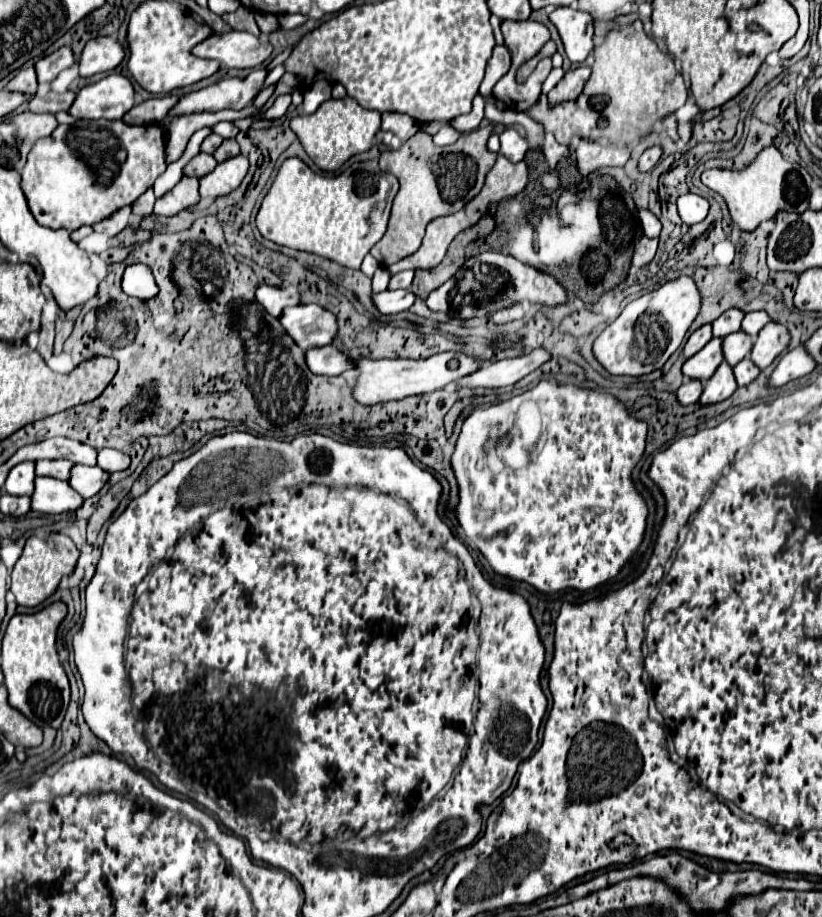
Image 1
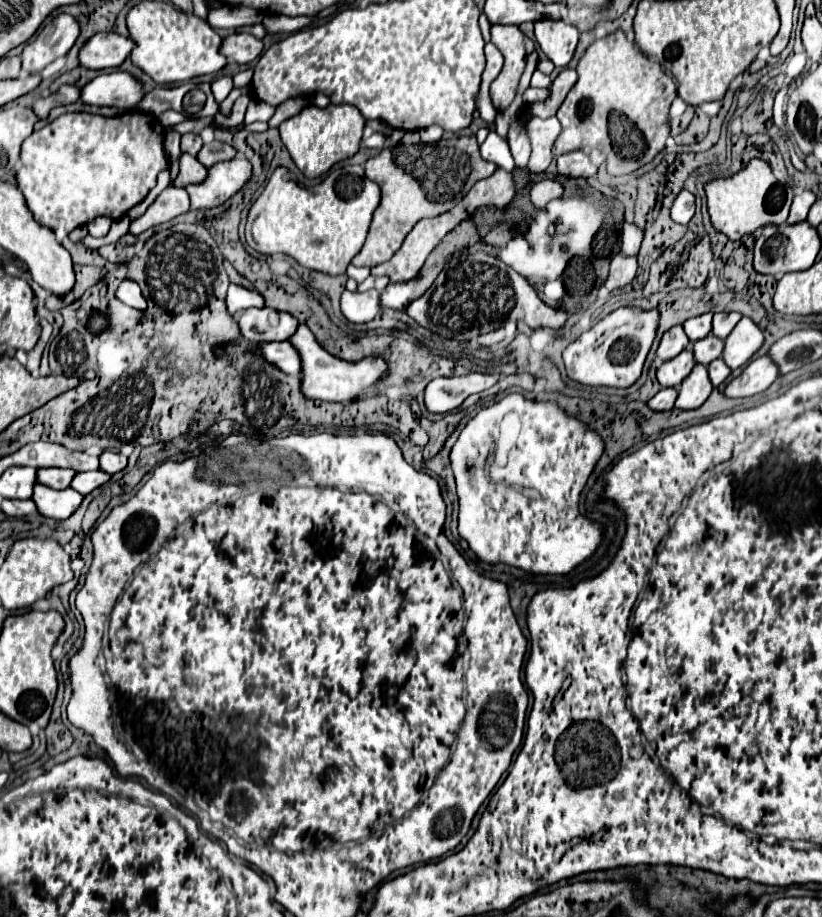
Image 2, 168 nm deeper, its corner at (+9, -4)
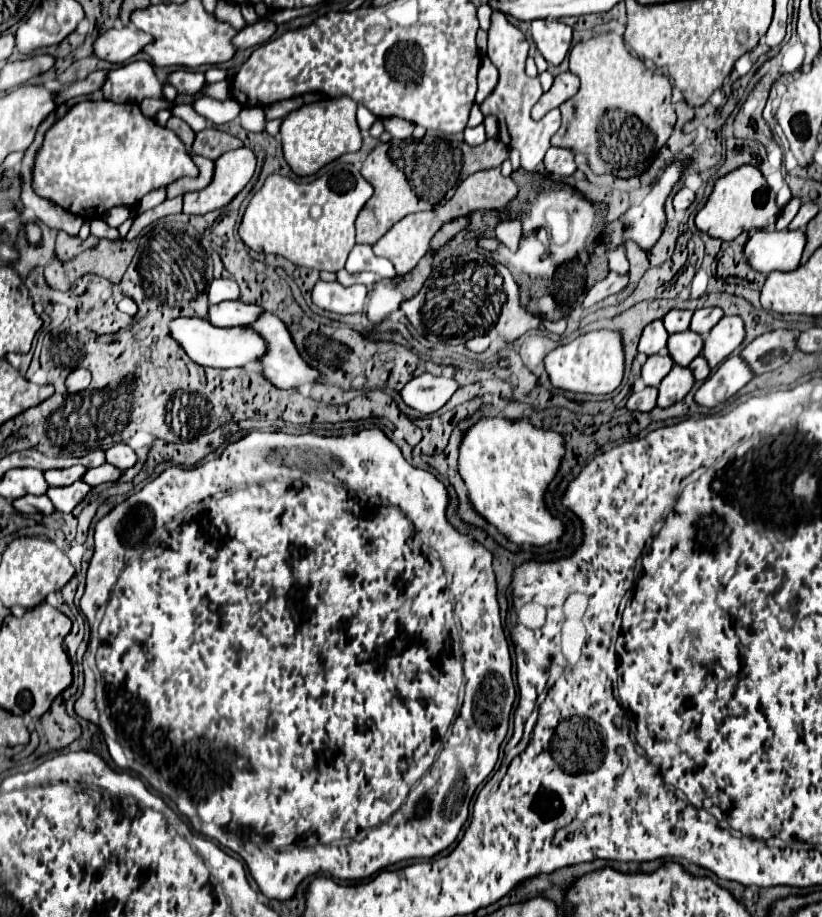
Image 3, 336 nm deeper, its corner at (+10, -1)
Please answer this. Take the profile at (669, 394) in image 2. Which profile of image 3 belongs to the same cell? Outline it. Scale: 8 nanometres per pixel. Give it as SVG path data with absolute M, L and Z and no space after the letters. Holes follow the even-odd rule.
M645 388L639 392L633 392L627 400L627 408L629 410L637 410L637 412L651 412L657 406L657 388Z

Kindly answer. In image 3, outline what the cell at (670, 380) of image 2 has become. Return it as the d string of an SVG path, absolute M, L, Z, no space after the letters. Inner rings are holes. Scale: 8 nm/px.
M655 354L655 356L651 356L645 362L643 372L641 372L643 382L647 386L659 386L659 382L671 372L673 366L675 366L675 362L673 362L673 358L669 354Z

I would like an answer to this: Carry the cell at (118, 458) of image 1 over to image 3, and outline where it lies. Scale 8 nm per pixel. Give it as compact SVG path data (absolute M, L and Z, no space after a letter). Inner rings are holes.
M113 444L107 452L105 452L105 462L113 464L119 470L127 470L137 462L135 452L127 446L127 444Z

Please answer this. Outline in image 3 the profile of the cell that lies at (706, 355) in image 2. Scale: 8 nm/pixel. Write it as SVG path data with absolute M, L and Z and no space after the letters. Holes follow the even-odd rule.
M691 330L671 334L667 342L671 358L675 358L675 364L679 366L689 366L703 350L703 338Z

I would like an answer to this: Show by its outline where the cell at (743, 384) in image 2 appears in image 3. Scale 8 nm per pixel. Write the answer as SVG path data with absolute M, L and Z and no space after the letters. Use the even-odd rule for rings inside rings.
M731 356L723 364L719 364L717 370L713 370L713 374L707 378L707 382L697 390L695 400L701 406L713 408L713 406L729 400L753 378L755 378L755 372L747 366L747 362L743 358Z

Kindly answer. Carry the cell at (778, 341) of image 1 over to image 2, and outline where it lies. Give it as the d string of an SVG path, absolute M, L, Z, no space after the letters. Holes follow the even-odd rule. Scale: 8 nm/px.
M742 317L732 329L732 333L724 339L722 361L732 371L740 369L750 361L750 357L760 349L762 343L764 343L764 335L758 329L758 325L752 323L748 317Z

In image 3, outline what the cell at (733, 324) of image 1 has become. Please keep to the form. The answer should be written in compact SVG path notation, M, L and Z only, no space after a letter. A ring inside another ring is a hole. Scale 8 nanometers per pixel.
M671 310L671 312L663 318L663 324L667 326L667 332L669 332L669 334L677 334L677 332L689 330L691 318L693 318L693 310Z

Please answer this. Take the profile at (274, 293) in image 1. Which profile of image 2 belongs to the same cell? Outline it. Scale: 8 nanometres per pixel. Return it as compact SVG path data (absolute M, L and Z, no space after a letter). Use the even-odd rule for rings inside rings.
M230 285L226 291L226 309L230 315L236 315L240 309L248 307L264 307L264 299L260 293L250 291L240 285Z

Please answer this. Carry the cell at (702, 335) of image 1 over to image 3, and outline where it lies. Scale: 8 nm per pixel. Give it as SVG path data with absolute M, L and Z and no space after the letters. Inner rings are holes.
M651 322L645 330L643 330L643 336L639 340L639 352L643 354L659 354L667 348L667 340L669 340L669 332L665 330L663 322Z

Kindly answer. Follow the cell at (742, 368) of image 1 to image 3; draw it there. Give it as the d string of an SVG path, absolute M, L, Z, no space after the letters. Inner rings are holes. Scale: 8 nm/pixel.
M705 356L695 358L695 362L691 362L691 366L689 366L689 368L693 370L693 374L695 374L695 380L697 380L697 382L705 382L705 380L709 378L709 374L711 374L711 368L707 366Z

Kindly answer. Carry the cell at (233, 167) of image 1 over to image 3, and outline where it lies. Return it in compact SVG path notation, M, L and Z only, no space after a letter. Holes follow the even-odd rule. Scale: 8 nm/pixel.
M239 148L215 160L215 174L207 188L187 192L183 196L185 214L207 214L229 204L253 178L255 154L249 148Z

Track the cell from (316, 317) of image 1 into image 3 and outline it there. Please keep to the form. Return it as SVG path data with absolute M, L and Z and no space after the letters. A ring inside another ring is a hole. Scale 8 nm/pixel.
M221 302L209 308L209 322L213 326L223 328L235 328L235 326L249 326L251 322L257 322L259 316L265 310L257 304L245 304L245 302Z

